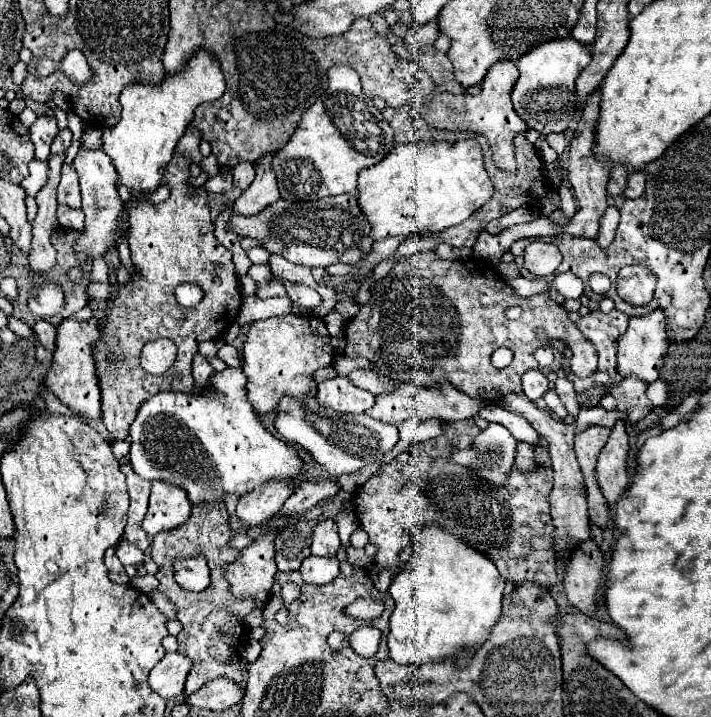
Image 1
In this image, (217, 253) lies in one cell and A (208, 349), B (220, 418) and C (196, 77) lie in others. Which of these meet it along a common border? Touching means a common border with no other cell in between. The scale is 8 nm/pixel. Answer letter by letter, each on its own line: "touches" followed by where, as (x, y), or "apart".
A: touches (207, 341)
B: touches (151, 397)
C: touches (165, 168)

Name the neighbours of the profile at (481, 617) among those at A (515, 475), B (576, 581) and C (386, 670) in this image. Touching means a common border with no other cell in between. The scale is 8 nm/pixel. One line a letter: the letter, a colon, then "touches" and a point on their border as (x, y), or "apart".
A: touches (462, 541)
B: apart
C: touches (403, 664)

